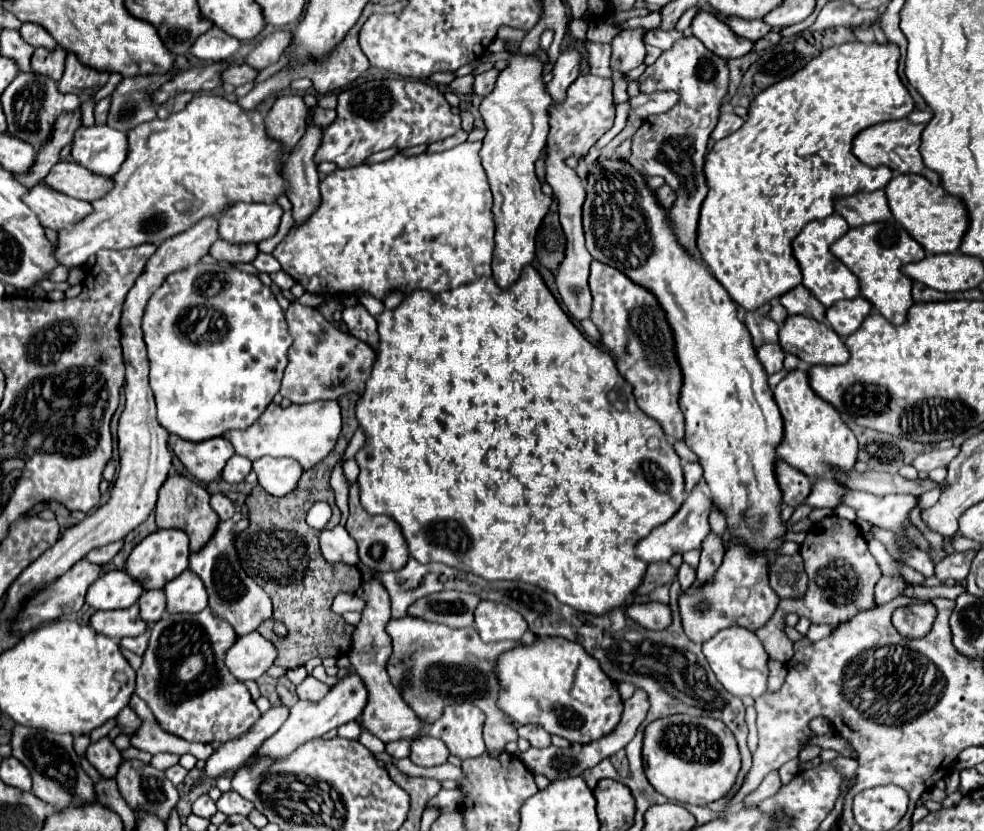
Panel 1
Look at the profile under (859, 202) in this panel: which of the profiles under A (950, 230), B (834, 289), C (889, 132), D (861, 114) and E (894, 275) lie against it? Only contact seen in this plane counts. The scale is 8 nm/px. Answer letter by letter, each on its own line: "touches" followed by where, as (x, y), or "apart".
A: touches (888, 204)
B: touches (843, 218)
C: apart
D: touches (853, 194)
E: touches (870, 223)

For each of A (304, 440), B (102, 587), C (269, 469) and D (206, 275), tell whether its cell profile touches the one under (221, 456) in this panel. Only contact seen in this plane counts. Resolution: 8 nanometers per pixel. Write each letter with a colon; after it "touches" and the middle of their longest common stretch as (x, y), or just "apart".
A: touches (230, 442)
B: apart
C: apart
D: touches (195, 441)

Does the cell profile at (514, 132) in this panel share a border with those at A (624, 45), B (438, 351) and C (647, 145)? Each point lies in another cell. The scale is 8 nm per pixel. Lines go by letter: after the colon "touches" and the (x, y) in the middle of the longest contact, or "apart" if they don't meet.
A: apart
B: touches (513, 282)
C: apart

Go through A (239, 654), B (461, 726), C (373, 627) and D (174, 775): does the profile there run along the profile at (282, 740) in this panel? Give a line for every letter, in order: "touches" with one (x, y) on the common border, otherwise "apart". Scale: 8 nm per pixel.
A: apart
B: apart
C: touches (367, 691)
D: apart

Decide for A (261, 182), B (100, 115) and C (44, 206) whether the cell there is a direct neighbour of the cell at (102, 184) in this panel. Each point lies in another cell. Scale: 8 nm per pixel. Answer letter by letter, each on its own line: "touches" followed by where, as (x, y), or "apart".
A: touches (107, 192)
B: apart
C: touches (64, 193)

